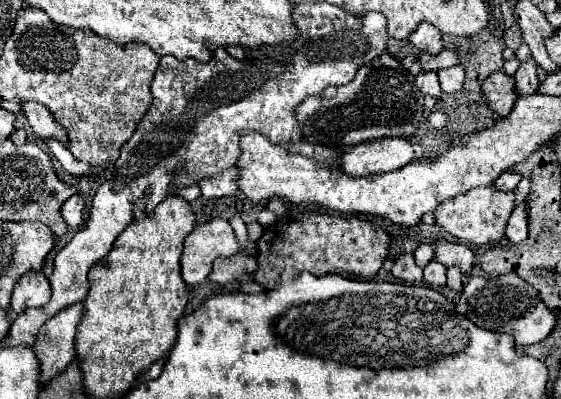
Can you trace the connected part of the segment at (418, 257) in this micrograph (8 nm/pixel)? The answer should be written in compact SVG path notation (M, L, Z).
M419 245L415 249L415 261L419 267L425 267L431 259L435 259L435 245Z

